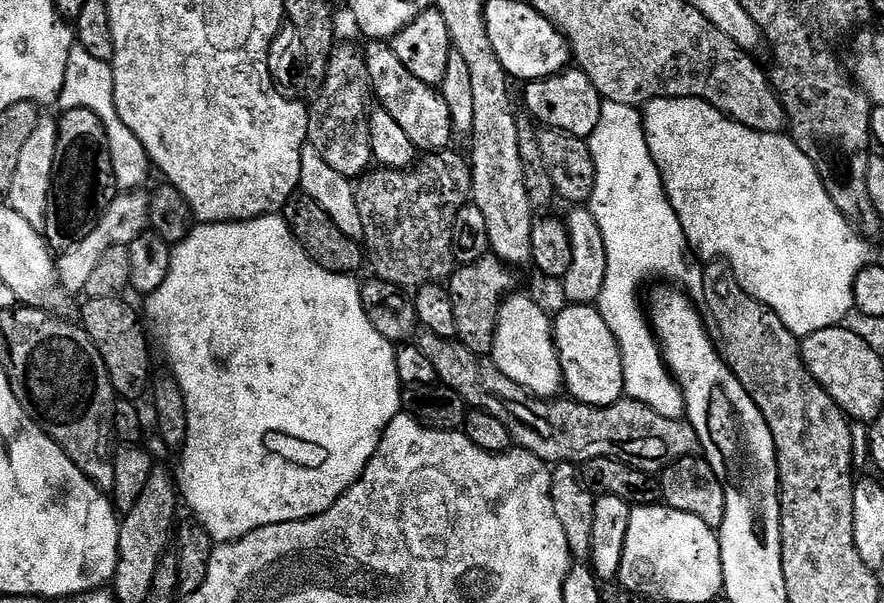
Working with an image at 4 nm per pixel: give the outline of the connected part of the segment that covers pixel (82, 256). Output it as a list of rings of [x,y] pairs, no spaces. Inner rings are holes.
[[[144,190],[120,192],[116,199],[111,200],[104,208],[102,218],[94,226],[94,230],[90,230],[90,234],[86,234],[86,238],[82,238],[82,242],[63,249],[59,253],[58,259],[56,260],[56,270],[62,288],[64,284],[66,291],[84,294],[86,292],[86,282],[89,281],[90,274],[97,268],[98,262],[101,261],[102,254],[105,254],[106,250],[116,246],[128,247],[142,233],[149,231],[149,199],[149,193],[147,191],[144,193]]]

